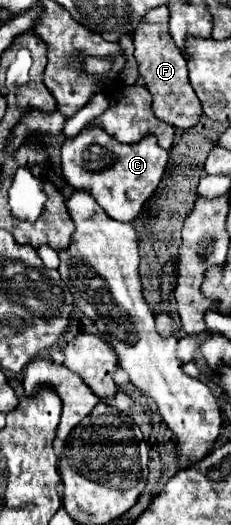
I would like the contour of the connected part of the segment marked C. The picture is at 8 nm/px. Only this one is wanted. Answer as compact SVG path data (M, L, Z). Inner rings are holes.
M84 127L76 137L62 145L62 177L72 189L88 191L96 203L116 221L132 223L138 219L144 201L156 191L168 165L168 151L156 143L154 135L146 135L138 143L120 143L106 129Z

